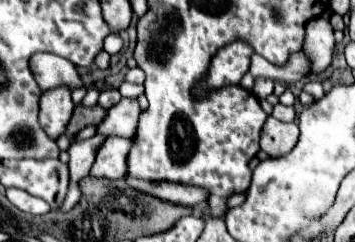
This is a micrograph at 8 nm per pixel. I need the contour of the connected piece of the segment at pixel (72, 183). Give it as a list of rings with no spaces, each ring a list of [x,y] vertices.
[[[93,135],[89,139],[75,139],[69,147],[69,193],[59,207],[59,211],[69,211],[81,201],[81,185],[79,181],[89,175],[89,169],[95,161],[97,149],[105,143],[105,135]]]

